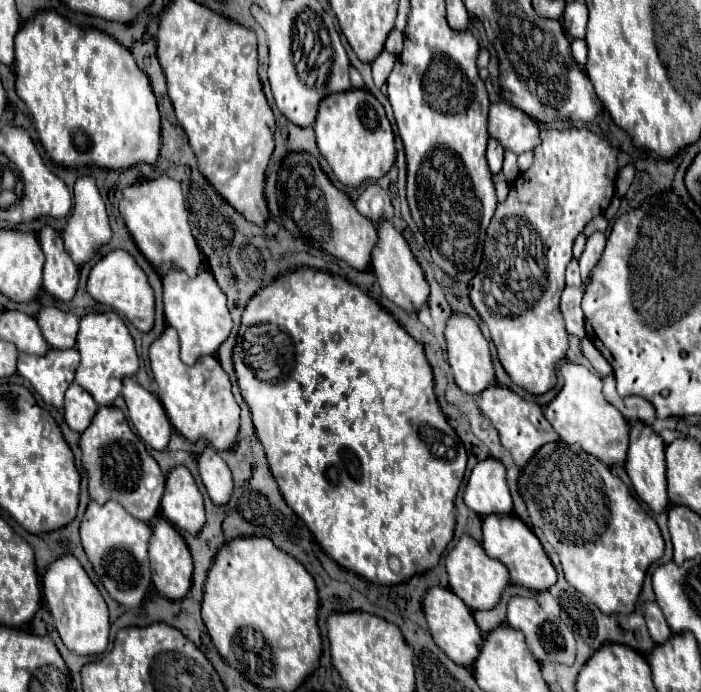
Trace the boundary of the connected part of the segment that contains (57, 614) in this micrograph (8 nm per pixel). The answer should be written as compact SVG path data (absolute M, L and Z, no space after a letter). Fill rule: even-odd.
M71 554L61 556L47 568L43 576L43 594L55 618L55 628L63 644L71 652L89 656L89 654L101 654L107 650L109 624L111 624L107 604L75 556Z

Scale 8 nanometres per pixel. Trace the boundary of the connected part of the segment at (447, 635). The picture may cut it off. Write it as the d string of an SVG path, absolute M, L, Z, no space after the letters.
M429 588L423 598L423 612L427 616L429 632L435 644L455 662L461 666L471 666L483 648L483 634L473 620L473 612L449 590L449 588Z

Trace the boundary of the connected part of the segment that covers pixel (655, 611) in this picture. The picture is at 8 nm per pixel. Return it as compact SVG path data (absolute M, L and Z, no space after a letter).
M647 602L645 604L645 620L651 632L651 638L655 640L655 644L659 642L667 642L667 638L671 636L671 628L667 626L667 620L661 612L661 608L655 602Z

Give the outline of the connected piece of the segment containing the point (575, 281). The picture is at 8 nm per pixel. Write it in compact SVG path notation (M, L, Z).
M571 260L567 266L567 286L581 286L581 276L579 276L579 262Z

